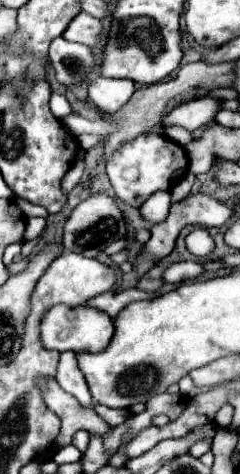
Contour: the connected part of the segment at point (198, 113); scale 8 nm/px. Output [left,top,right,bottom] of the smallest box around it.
[162,97,222,131]

